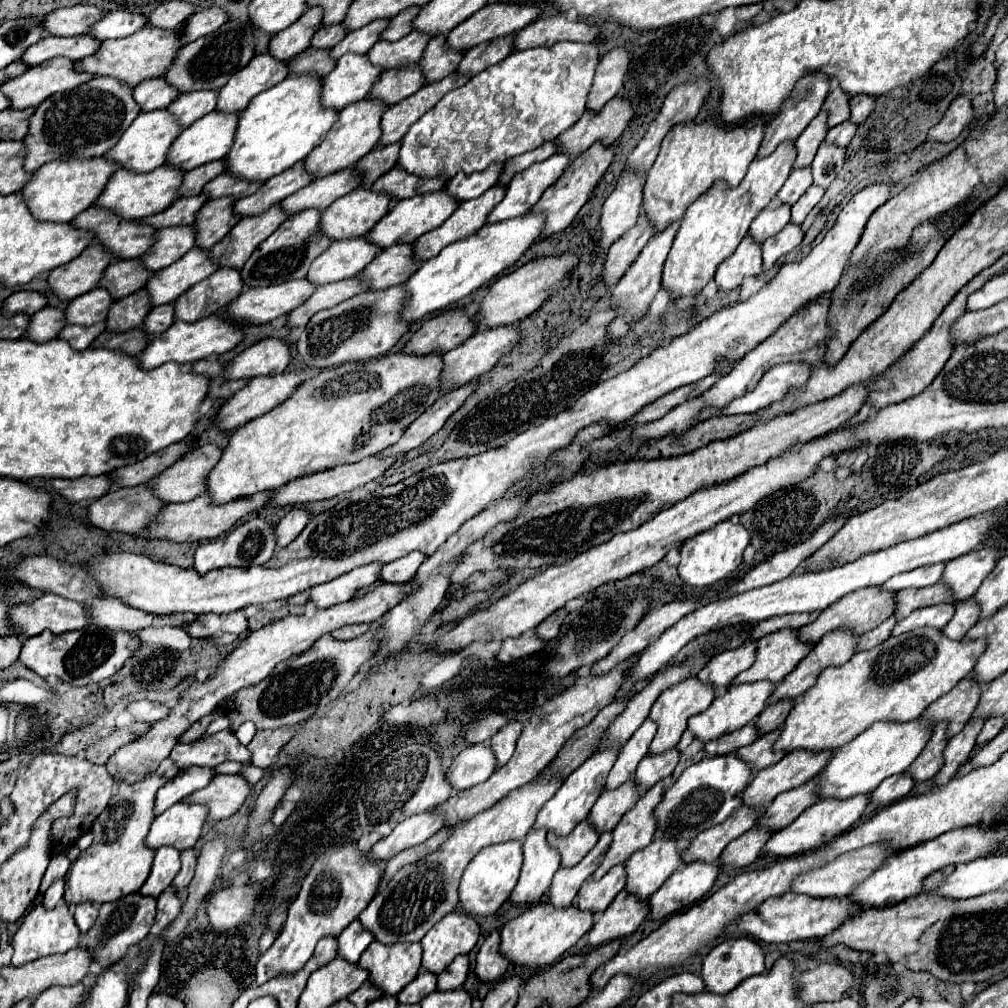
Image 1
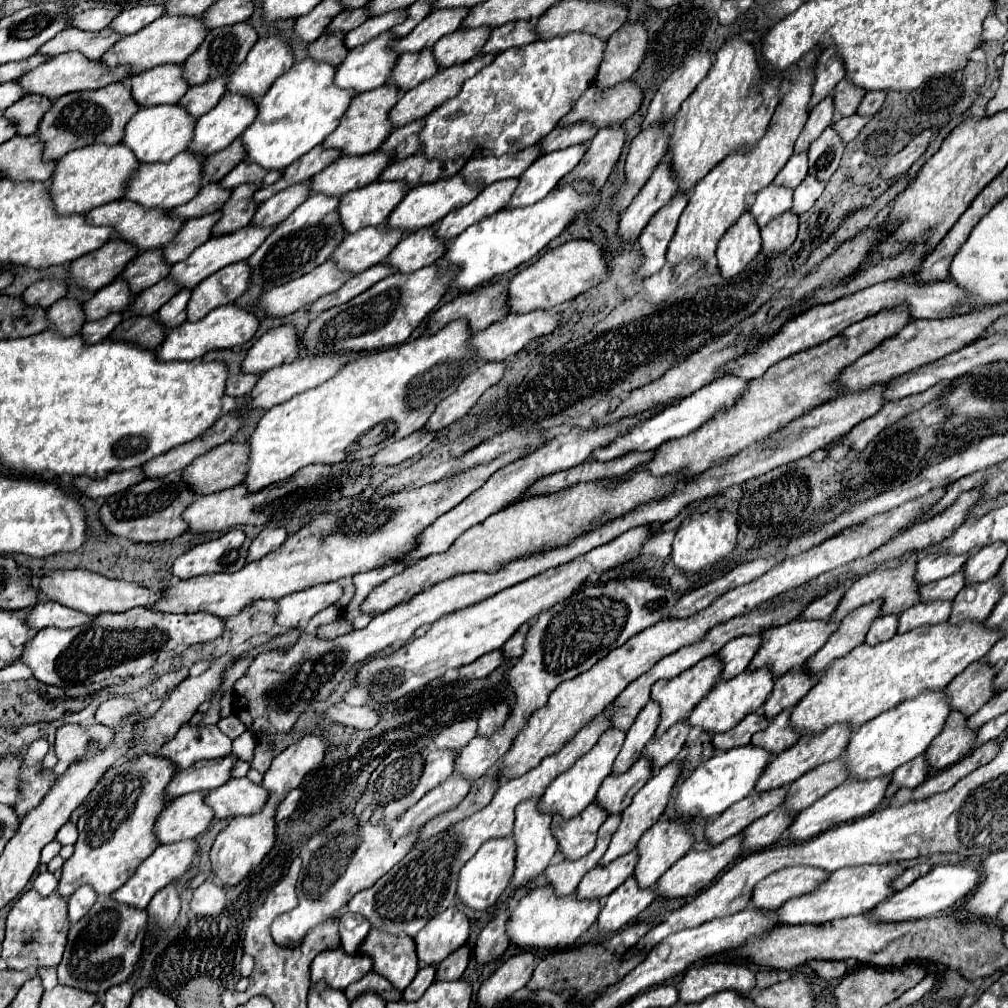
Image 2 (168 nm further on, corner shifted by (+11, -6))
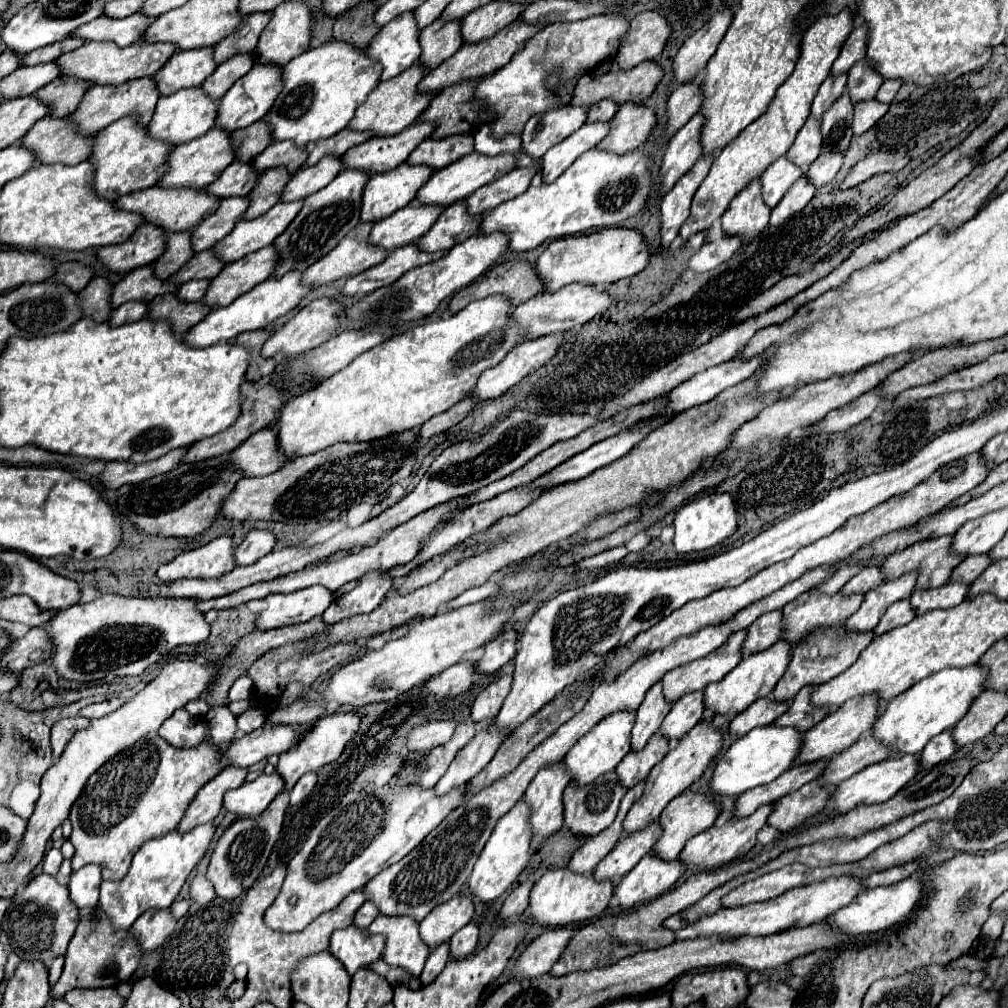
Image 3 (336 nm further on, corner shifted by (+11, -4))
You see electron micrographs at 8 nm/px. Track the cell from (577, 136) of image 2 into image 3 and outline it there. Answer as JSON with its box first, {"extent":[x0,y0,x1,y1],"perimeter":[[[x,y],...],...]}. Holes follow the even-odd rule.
{"extent":[588,98,618,120],"perimeter":[[[606,98],[606,100],[592,106],[592,110],[588,114],[588,120],[612,120],[616,110],[618,110],[618,104],[614,100]]]}

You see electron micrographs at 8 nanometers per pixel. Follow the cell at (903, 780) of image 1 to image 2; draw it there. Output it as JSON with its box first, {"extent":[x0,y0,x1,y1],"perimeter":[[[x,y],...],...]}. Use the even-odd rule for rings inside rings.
{"extent":[890,756,928,788],"perimeter":[[[918,756],[918,758],[906,762],[904,766],[900,766],[898,770],[894,770],[890,784],[896,784],[898,788],[916,788],[922,784],[922,780],[926,776],[928,776],[926,758]]]}

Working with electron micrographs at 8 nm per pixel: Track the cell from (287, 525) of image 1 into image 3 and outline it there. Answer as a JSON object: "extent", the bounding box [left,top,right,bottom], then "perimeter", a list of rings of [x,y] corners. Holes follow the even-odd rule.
{"extent":[236,530,274,566],"perimeter":[[[250,530],[246,540],[236,548],[236,566],[254,564],[258,558],[274,550],[274,534],[268,530]]]}

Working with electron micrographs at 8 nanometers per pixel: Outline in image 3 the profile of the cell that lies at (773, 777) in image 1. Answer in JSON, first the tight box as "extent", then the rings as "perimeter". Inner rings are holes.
{"extent":[800,696,878,764],"perimeter":[[[858,696],[854,700],[848,700],[846,704],[842,704],[842,708],[838,708],[836,712],[828,714],[822,722],[818,722],[814,728],[810,728],[804,734],[804,744],[802,744],[802,752],[800,752],[800,764],[808,764],[814,760],[824,760],[830,758],[832,754],[840,754],[844,748],[852,746],[862,734],[870,732],[870,728],[874,726],[874,720],[878,718],[878,696]]]}

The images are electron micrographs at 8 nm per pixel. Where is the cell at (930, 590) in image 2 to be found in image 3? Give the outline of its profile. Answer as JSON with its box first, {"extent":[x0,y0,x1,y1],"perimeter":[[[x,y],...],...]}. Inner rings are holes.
{"extent":[952,556,990,584],"perimeter":[[[968,556],[958,568],[954,568],[952,578],[954,582],[964,582],[964,584],[972,584],[988,566],[990,566],[990,556]]]}

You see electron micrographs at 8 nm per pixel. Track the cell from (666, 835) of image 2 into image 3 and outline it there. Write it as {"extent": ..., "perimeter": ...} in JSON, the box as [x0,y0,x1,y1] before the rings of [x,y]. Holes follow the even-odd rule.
{"extent":[652,790,720,860],"perimeter":[[[692,790],[682,792],[682,794],[676,796],[676,798],[664,808],[664,812],[660,814],[660,820],[658,820],[658,822],[660,822],[662,830],[664,830],[664,834],[662,834],[662,838],[656,842],[656,846],[654,846],[652,852],[656,852],[656,856],[662,858],[662,860],[676,860],[676,858],[680,856],[684,844],[686,844],[692,836],[696,836],[698,832],[710,828],[710,826],[714,824],[714,820],[718,818],[718,814],[720,814],[720,804],[718,804],[718,800],[716,800],[714,796],[704,794],[704,792],[692,792]]]}

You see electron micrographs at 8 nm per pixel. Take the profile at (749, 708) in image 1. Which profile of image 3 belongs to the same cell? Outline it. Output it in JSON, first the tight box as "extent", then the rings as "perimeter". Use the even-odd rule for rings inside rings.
{"extent":[704,640,792,714],"perimeter":[[[778,640],[774,646],[770,646],[768,650],[764,652],[756,652],[754,656],[748,656],[744,658],[734,670],[730,670],[720,682],[714,682],[710,686],[706,686],[704,690],[704,702],[706,702],[706,708],[714,708],[716,714],[726,714],[730,710],[736,710],[736,712],[744,712],[752,702],[756,702],[758,698],[764,698],[768,696],[778,680],[784,676],[786,668],[788,668],[788,662],[790,662],[790,650],[792,646],[784,640]]]}

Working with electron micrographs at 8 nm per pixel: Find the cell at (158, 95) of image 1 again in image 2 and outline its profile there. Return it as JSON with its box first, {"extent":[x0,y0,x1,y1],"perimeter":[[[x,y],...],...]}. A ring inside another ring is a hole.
{"extent":[132,66,190,106],"perimeter":[[[156,66],[134,76],[132,82],[132,98],[138,106],[162,106],[162,104],[178,104],[178,100],[190,88],[182,82],[180,66]]]}

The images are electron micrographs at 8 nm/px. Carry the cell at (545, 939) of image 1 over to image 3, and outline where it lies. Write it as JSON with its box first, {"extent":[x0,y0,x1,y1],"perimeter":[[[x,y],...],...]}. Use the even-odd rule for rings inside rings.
{"extent":[530,868,614,926],"perimeter":[[[570,868],[548,870],[532,888],[530,912],[536,922],[550,926],[580,924],[594,916],[600,916],[614,894],[612,880],[596,880],[594,874],[578,874]]]}

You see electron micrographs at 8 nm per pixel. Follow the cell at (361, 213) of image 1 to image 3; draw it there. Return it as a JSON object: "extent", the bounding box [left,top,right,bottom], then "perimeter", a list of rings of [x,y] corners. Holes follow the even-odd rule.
{"extent":[360,164,434,220],"perimeter":[[[400,164],[394,170],[370,176],[364,188],[360,220],[382,220],[408,206],[416,198],[416,192],[428,182],[432,172],[434,170],[424,164]]]}

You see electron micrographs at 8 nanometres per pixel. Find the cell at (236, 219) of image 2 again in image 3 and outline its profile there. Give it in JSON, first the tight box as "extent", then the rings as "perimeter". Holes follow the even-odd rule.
{"extent":[244,168,290,220],"perimeter":[[[270,168],[270,170],[262,172],[258,184],[254,186],[254,190],[248,196],[250,206],[244,214],[244,218],[246,220],[258,218],[264,212],[268,212],[274,204],[278,204],[280,194],[288,182],[290,182],[290,172],[286,172],[284,168]]]}

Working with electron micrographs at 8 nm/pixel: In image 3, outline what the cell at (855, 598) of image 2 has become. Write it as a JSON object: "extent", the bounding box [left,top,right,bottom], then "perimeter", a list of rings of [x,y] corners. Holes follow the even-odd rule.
{"extent":[882,534,966,590],"perimeter":[[[954,534],[942,536],[942,538],[932,538],[932,540],[922,540],[922,542],[916,542],[908,548],[904,548],[902,552],[888,556],[882,564],[882,572],[886,574],[886,580],[894,580],[894,578],[898,578],[910,570],[918,570],[916,590],[938,588],[938,586],[946,584],[950,580],[950,572],[966,558],[966,556],[950,556],[950,540],[952,538],[954,538]]]}

